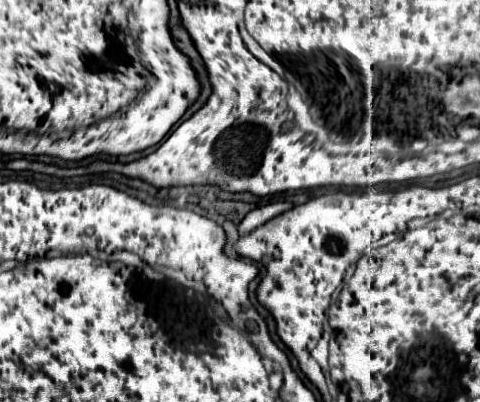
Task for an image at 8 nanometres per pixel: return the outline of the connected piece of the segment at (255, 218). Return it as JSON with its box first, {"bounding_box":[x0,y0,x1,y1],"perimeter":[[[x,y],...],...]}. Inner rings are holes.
{"bounding_box":[238,202,294,236],"perimeter":[[[276,202],[276,204],[268,204],[268,206],[262,206],[262,208],[252,210],[252,212],[246,214],[246,218],[238,224],[238,232],[240,232],[240,236],[250,234],[252,230],[260,228],[260,226],[266,224],[268,220],[272,220],[272,218],[284,214],[284,212],[290,210],[290,208],[294,208],[292,202]]]}

